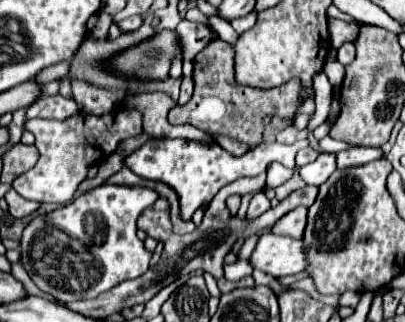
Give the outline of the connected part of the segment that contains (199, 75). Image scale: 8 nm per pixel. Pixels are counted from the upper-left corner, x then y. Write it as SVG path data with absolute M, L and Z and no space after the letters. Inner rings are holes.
M211 40L193 60L193 80L195 80L195 92L191 100L185 106L175 106L169 112L169 122L175 120L175 124L193 124L205 132L213 134L227 134L231 138L237 138L239 142L247 142L251 146L257 146L263 142L263 118L265 116L277 116L283 120L291 120L301 106L299 102L299 78L291 78L291 82L285 82L283 86L271 88L271 90L255 90L251 86L239 86L235 84L235 72L233 72L233 46L223 40ZM207 98L217 98L225 104L225 112L219 120L209 120L209 112L203 116L197 116L199 106L205 104Z

